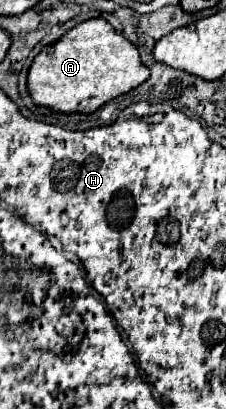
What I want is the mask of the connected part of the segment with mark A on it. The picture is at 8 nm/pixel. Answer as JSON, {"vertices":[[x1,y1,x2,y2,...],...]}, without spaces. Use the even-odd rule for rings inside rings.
{"vertices":[[88,19,74,29,70,29,66,35,62,35,56,43,46,45,32,61,28,69,28,93,32,101,38,107,48,107,58,113,94,113,104,103,128,93,130,89,138,87,148,79,150,71,140,63,138,49,118,35,114,27,104,19]]}

